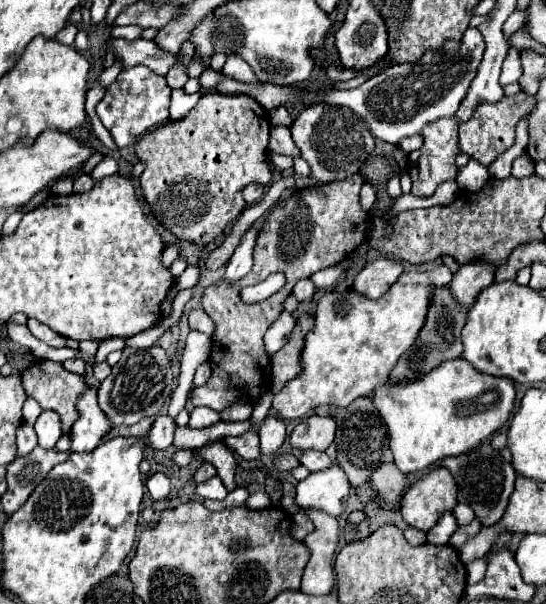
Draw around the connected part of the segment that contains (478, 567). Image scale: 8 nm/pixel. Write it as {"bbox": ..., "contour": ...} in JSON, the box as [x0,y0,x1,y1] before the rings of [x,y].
{"bbox":[467,556,487,584],"contour":[[[487,556],[467,564],[467,582],[469,584],[477,584],[485,576],[485,566],[487,566]]]}

